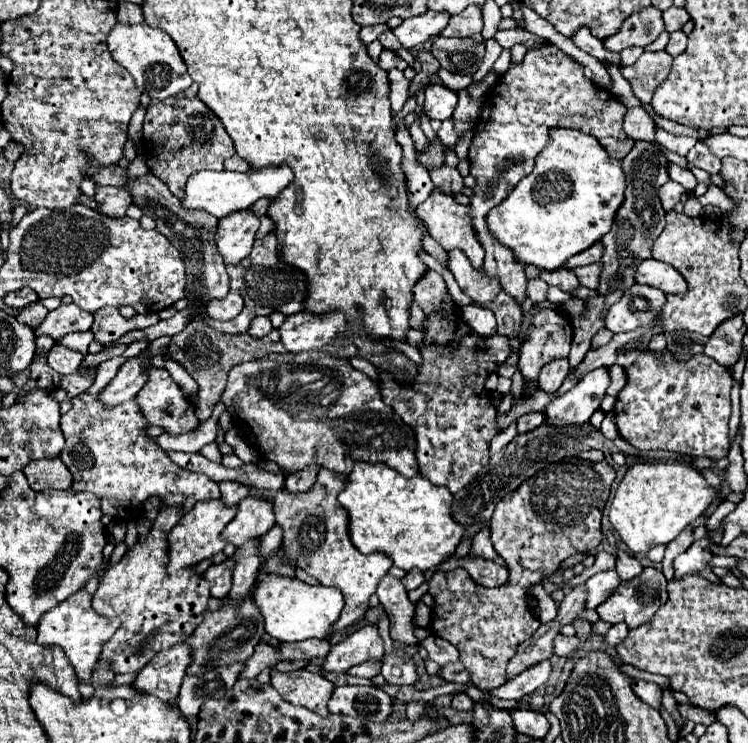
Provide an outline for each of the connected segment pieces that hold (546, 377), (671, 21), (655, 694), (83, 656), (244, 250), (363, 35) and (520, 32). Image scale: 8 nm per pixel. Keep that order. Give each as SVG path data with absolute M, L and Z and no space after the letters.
M557 359L553 363L547 363L539 373L539 389L553 395L561 387L567 373L569 373L569 361L567 359Z
M671 5L669 9L665 9L665 11L663 11L665 29L667 29L669 33L673 33L673 31L681 29L681 27L683 27L683 25L685 25L689 19L691 19L691 17L689 17L689 13L687 13L685 9L675 7L675 5Z
M637 679L637 681L633 681L633 691L635 691L635 695L641 701L649 703L651 707L655 707L655 709L661 707L661 693L663 693L663 689L659 685L643 681L643 679Z
M81 589L77 593L73 593L69 599L61 601L61 605L49 609L45 615L41 615L39 623L37 623L37 643L43 647L51 647L51 645L59 645L63 647L67 659L71 661L71 665L75 667L75 675L77 679L91 683L91 669L99 659L101 647L105 641L111 639L111 635L117 631L117 627L121 625L119 619L107 619L103 615L97 615L91 607L91 595Z
M247 207L245 211L233 211L233 215L219 219L217 249L225 263L239 263L251 253L259 225L261 223L253 207Z
M375 25L375 27L363 27L361 33L359 33L359 39L361 43L369 45L371 41L375 41L383 31L387 31L387 25Z
M507 29L507 31L497 31L497 33L495 33L495 41L497 41L501 47L505 47L505 49L511 49L511 47L517 45L517 43L527 45L527 49L537 49L539 45L545 43L545 39L533 35L533 33L525 31L525 29Z

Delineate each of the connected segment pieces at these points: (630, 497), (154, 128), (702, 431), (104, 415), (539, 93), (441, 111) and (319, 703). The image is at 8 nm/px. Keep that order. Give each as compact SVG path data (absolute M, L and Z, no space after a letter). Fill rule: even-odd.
M633 463L617 487L609 521L631 551L647 553L655 545L673 541L713 503L715 497L717 493L705 477L685 463Z
M193 83L181 95L165 101L151 99L143 121L143 143L147 167L177 199L185 197L185 183L189 175L203 169L223 171L225 159L235 155L233 139L227 135L221 119L197 97L197 83Z
M667 349L643 351L637 363L625 367L627 383L619 391L613 415L619 435L633 447L665 449L691 457L723 459L729 453L729 419L731 417L731 373L709 359L705 353L689 361L677 361Z
M81 393L81 395L73 397L73 407L65 415L61 415L61 431L65 435L65 447L59 457L73 475L73 489L91 491L101 501L101 511L105 515L113 515L123 521L141 519L143 503L151 495L159 495L163 499L163 505L175 505L175 507L183 505L185 511L189 511L197 501L219 499L219 495L221 495L219 485L215 481L211 481L207 475L185 471L185 469L177 467L169 459L167 451L163 451L157 445L155 437L149 437L145 433L147 427L149 427L149 423L145 423L135 399L119 403L115 407L103 407L103 403L99 401L99 393L97 395Z
M549 41L537 51L527 51L519 65L511 63L507 73L501 75L485 95L483 113L475 127L467 157L471 163L471 177L475 177L469 215L473 215L477 239L481 239L481 247L485 249L485 273L489 277L497 277L503 291L513 295L519 303L523 303L527 295L523 267L513 259L513 255L509 255L509 251L505 251L505 247L501 247L501 243L497 243L497 239L493 239L493 235L489 235L485 215L497 207L497 203L505 201L509 191L513 191L513 187L533 171L535 157L545 147L549 129L553 127L569 127L589 133L601 143L609 157L623 159L635 143L623 133L625 113L627 107L621 105L613 93L593 85L593 81L583 75L583 67Z
M427 85L425 89L425 115L429 119L445 121L457 107L457 93L443 85Z
M271 669L271 685L277 689L277 693L293 703L307 707L309 711L315 711L317 715L329 715L327 701L335 689L331 681L327 681L321 675L315 675L311 671L293 671L293 673L281 673Z

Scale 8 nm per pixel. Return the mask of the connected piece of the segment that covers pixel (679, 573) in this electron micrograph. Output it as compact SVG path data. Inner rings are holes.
M707 535L707 537L701 539L701 541L695 541L685 553L681 553L681 555L675 559L675 579L681 579L681 577L687 575L687 573L697 575L699 569L709 567L709 565L707 565L707 559L713 557L713 555L709 553L709 545L713 545L711 535Z

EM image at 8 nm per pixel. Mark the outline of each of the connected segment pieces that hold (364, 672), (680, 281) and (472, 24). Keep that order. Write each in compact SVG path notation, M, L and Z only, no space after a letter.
M373 659L373 661L361 663L361 665L357 665L357 667L351 667L347 673L349 673L349 675L357 675L357 677L367 677L367 679L371 679L371 677L375 677L375 675L379 673L379 669L381 669L381 661Z
M645 259L645 263L637 267L635 283L657 287L663 293L685 293L687 291L685 279L677 273L677 269L657 259Z
M469 7L465 13L451 17L439 37L471 37L475 33L481 33L481 29L483 29L481 9Z

